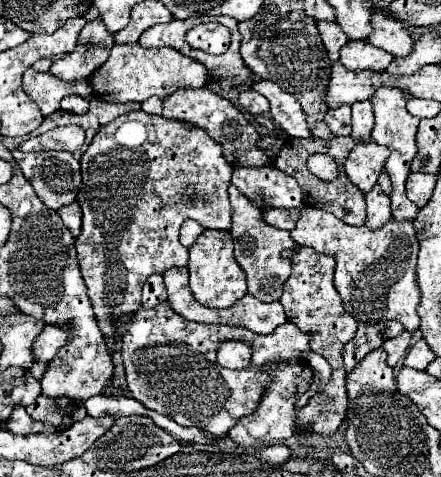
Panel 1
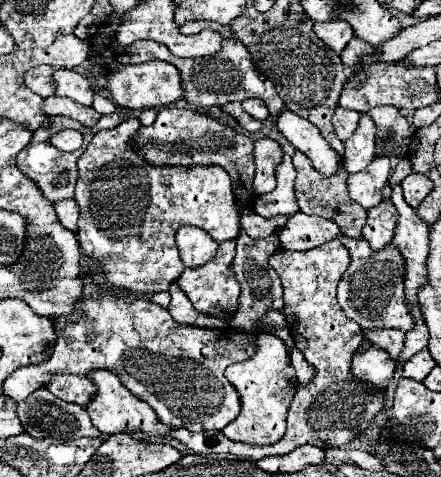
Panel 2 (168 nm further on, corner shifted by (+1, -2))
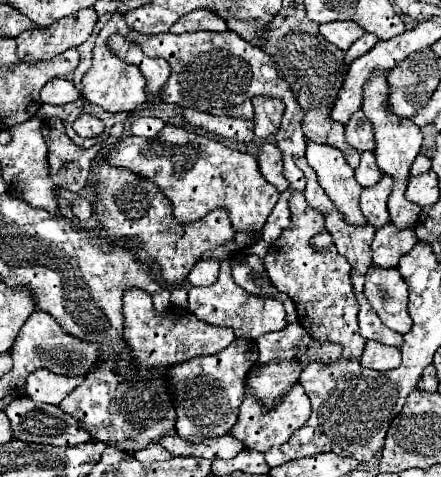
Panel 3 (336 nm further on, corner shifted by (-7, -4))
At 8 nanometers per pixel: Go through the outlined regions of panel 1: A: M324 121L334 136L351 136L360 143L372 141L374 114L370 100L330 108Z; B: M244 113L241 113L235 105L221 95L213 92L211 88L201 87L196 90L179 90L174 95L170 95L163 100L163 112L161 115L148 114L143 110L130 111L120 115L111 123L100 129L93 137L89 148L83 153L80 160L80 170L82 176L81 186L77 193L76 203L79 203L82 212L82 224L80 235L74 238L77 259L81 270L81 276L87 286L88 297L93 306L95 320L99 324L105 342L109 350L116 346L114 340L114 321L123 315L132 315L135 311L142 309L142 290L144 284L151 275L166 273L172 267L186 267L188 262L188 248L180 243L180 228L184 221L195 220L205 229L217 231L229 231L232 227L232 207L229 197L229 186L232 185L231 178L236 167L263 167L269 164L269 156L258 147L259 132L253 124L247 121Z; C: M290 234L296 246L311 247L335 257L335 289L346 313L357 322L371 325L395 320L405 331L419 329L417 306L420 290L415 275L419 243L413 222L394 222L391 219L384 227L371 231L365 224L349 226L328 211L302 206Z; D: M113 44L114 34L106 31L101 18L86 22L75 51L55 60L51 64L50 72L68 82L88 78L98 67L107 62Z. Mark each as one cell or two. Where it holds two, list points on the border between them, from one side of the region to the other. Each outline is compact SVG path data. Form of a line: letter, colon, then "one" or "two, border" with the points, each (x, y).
A: two, border (350, 105), (351, 120), (351, 135)
B: two, border (160, 116), (199, 126), (221, 148), (222, 155), (233, 168)
C: one
D: one

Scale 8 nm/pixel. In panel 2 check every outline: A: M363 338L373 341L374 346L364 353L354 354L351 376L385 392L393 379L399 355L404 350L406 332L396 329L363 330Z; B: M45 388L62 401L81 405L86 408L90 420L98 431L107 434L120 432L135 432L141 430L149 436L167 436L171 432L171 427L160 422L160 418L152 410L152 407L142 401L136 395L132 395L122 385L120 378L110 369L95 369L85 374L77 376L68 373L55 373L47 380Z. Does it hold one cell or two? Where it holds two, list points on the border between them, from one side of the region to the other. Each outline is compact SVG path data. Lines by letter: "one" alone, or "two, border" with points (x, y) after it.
A: two, border (374, 346), (382, 348), (396, 362)
B: two, border (85, 375), (95, 387), (94, 394), (88, 400), (86, 408)

